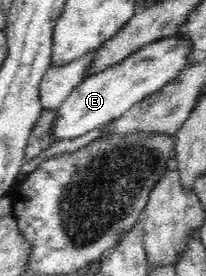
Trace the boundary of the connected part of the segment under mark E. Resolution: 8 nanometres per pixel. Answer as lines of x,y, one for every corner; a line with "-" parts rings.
181,36
164,38
155,44
145,45
131,57
121,63
111,65
85,79
70,93
56,109
56,118
52,125
52,137
58,141
81,137
89,131
95,131
110,121
121,117
133,105
143,101
154,91
175,79
188,64
190,56
189,40

